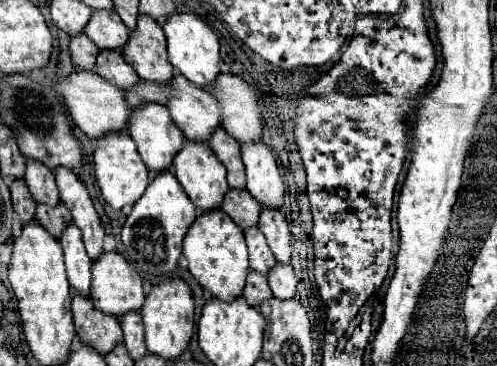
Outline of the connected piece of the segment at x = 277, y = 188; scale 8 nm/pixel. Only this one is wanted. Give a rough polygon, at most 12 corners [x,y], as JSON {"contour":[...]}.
{"contour":[[241,143],[247,191],[281,207],[285,185],[273,151]]}

